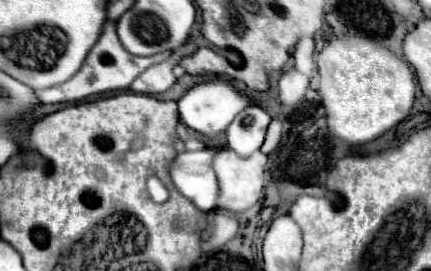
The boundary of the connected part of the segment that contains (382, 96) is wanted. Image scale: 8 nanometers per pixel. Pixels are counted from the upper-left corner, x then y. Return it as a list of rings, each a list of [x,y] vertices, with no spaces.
[[[341,36],[327,42],[317,56],[319,94],[325,106],[329,134],[351,144],[365,144],[397,126],[409,116],[415,100],[413,70],[387,48],[373,48],[355,38]]]

